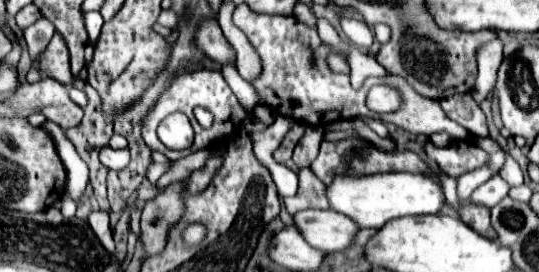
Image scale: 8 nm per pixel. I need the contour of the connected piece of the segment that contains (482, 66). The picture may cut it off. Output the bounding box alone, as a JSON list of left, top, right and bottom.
[472,38,502,104]

